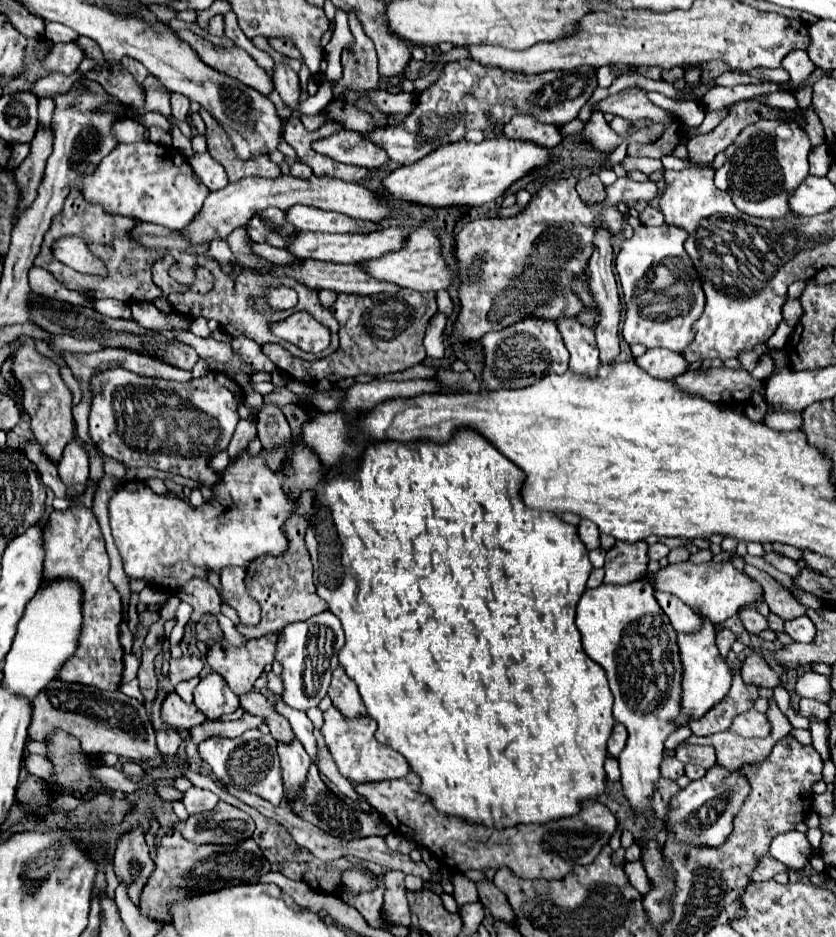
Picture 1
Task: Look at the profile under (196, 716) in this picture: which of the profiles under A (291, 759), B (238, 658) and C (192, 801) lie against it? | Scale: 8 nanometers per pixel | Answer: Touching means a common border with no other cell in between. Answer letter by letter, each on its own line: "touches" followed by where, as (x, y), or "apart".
A: apart
B: apart
C: apart

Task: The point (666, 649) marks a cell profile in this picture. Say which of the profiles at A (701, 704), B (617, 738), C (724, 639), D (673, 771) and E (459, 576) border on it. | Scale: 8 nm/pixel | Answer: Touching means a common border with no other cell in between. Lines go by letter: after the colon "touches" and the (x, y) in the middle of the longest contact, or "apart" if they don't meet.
A: touches (681, 680)
B: touches (627, 736)
C: apart
D: touches (659, 767)
E: touches (593, 659)

